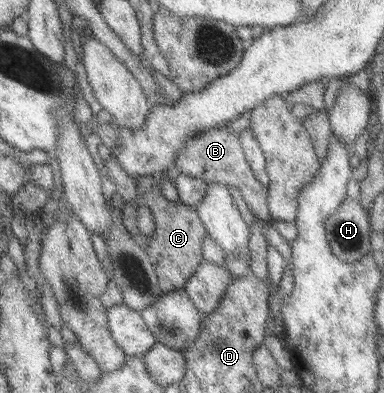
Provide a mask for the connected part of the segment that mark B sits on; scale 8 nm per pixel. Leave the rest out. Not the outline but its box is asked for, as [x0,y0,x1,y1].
[169,127,273,222]

